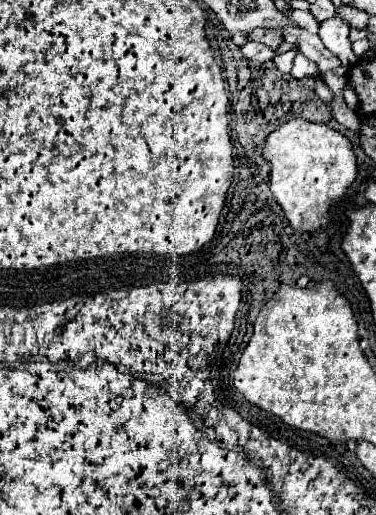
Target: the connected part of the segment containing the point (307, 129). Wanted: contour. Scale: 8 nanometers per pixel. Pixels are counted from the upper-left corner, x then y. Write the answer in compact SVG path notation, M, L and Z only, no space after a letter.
M292 119L266 137L264 159L270 163L270 191L294 229L312 231L330 223L328 201L340 199L356 179L356 157L348 137L324 123Z

